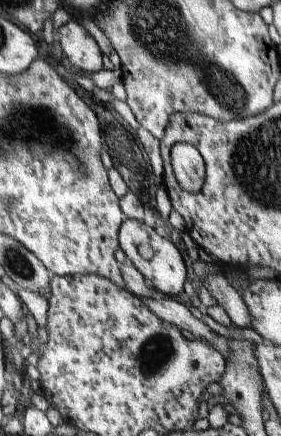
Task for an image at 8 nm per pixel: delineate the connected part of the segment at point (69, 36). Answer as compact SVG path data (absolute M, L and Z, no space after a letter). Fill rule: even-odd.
M76 18L60 27L60 44L74 67L90 74L102 70L102 53L88 31L76 23Z

